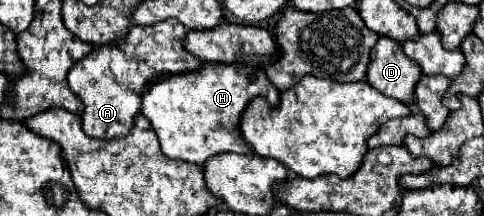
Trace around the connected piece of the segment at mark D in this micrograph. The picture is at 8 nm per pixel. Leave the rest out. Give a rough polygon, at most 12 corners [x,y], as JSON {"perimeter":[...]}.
{"perimeter":[[376,41],[366,81],[410,105],[420,67],[402,45]]}

